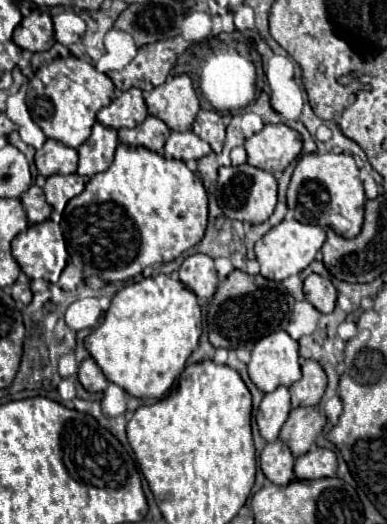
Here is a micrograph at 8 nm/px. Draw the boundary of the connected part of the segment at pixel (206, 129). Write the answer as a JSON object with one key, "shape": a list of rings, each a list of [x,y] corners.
{"shape":[[[199,111],[193,123],[193,133],[207,141],[215,153],[221,153],[225,141],[225,123],[217,111]]]}

